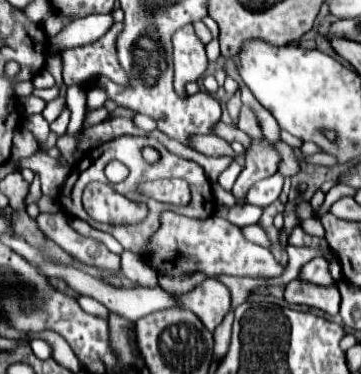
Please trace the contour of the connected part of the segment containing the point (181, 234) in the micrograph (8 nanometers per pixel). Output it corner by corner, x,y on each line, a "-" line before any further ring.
164,211
162,213
162,225
156,231
152,239
154,247
152,253
148,255
148,263
156,271
180,275
186,271
202,271
208,275
266,275
266,277
280,277
286,267
282,267
274,255
248,241
242,235
242,229
232,225
230,221
212,215
208,219
190,219
184,215
178,215
174,211

